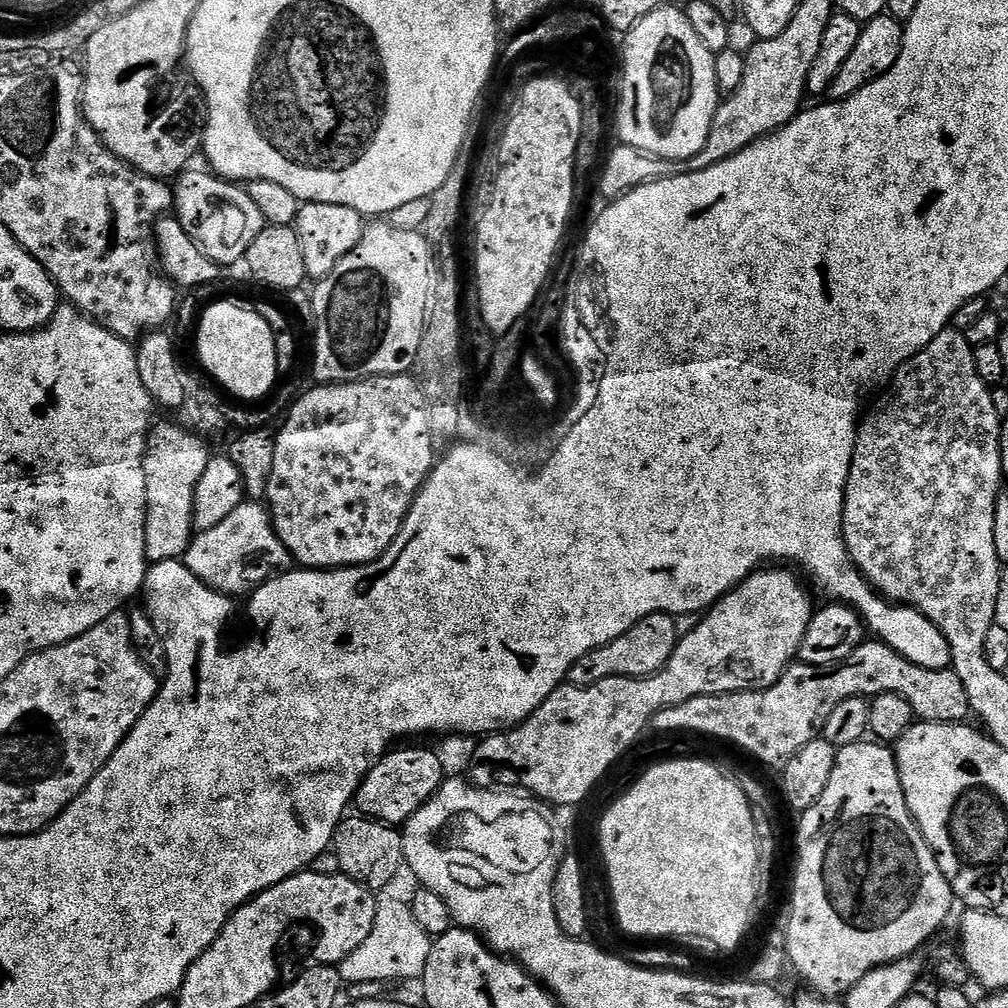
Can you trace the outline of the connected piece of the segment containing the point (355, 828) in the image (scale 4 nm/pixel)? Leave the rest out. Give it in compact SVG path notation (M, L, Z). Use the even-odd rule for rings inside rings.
M352 814L341 820L332 836L330 850L338 858L338 866L343 875L373 890L386 887L399 874L400 868L402 872L405 867L401 829L368 816Z

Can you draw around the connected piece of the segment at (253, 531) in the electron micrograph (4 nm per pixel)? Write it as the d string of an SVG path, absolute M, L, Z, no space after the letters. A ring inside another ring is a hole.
M260 502L240 504L218 526L196 532L182 562L205 586L233 598L255 592L264 583L266 574L283 574L290 568L288 551L276 536L272 515Z

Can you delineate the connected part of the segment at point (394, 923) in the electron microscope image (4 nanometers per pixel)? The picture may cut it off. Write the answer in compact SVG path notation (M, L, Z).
M381 895L376 902L374 930L370 938L354 950L340 965L340 978L348 984L380 984L383 980L412 980L423 977L426 970L426 958L430 958L433 937L418 926L411 907L392 896Z

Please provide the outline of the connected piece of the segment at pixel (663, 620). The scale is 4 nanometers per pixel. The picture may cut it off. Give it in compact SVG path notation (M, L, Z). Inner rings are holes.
M665 612L650 614L630 626L624 636L582 654L582 658L578 658L574 666L570 666L567 683L573 684L575 688L585 688L615 676L655 676L664 669L670 654L674 654L677 639L676 621L673 617L667 616Z

